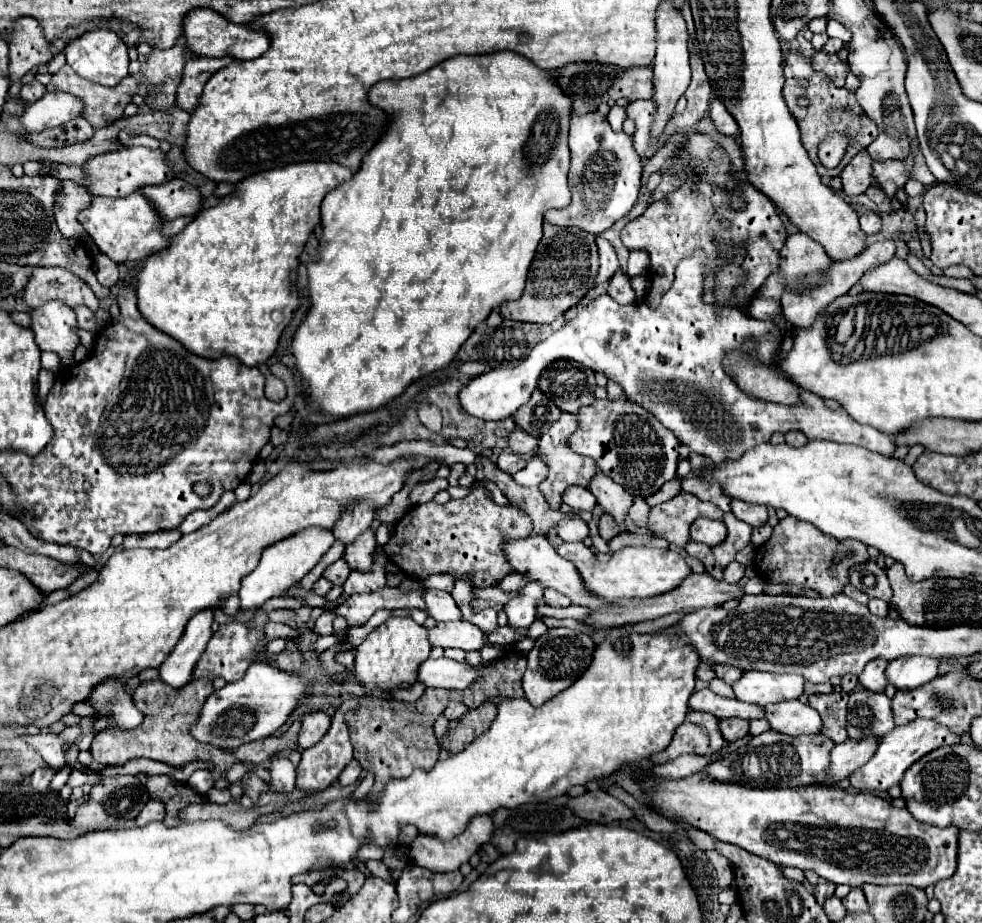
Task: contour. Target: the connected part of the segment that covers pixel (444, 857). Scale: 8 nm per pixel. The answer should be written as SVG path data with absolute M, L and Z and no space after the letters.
M480 815L470 821L470 827L452 839L450 843L438 843L426 835L418 835L412 845L402 851L416 865L422 865L436 873L450 873L460 869L468 859L480 851L482 845L490 843L494 837L494 821L490 815Z

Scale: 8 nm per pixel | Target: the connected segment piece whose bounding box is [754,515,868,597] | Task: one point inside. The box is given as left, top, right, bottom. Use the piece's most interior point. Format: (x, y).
(798, 553)

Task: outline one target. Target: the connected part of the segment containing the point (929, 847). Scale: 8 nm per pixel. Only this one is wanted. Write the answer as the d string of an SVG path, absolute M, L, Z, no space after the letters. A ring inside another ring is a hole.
M700 773L696 775L690 775L690 777L684 777L684 779L646 779L642 781L644 789L646 789L646 795L648 795L648 801L652 803L652 807L656 807L662 815L666 817L680 817L682 821L690 823L692 827L696 829L702 829L706 833L710 833L712 837L720 839L720 841L726 841L726 843L732 843L732 845L738 845L758 857L764 857L780 867L798 867L802 871L816 871L820 877L840 885L840 883L846 883L850 887L862 887L866 883L872 883L872 885L912 885L912 887L920 887L920 889L926 889L928 885L934 885L938 883L940 879L946 879L950 877L954 871L956 871L956 847L958 847L958 829L956 827L946 827L946 829L938 829L934 825L926 825L926 823L920 823L916 821L906 809L896 809L890 805L890 801L874 795L874 793L848 793L848 791L842 791L838 787L824 787L824 785L810 785L810 787L794 787L794 789L748 789L748 787L740 787L740 785L724 785L724 783L718 783L718 781L710 781L706 777L702 777Z

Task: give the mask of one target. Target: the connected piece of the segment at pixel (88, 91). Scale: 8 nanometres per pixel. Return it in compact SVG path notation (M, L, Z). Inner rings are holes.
M64 65L58 73L52 75L52 81L46 85L46 91L50 93L72 93L74 97L78 97L82 103L84 103L84 109L82 109L82 117L88 119L88 123L94 127L94 129L100 129L100 127L108 127L110 123L118 121L122 115L124 115L124 107L132 101L132 97L136 95L138 91L139 83L132 75L124 77L116 87L102 87L98 83L92 83L92 81L86 81L82 77L76 75L76 71L70 67L70 65Z

